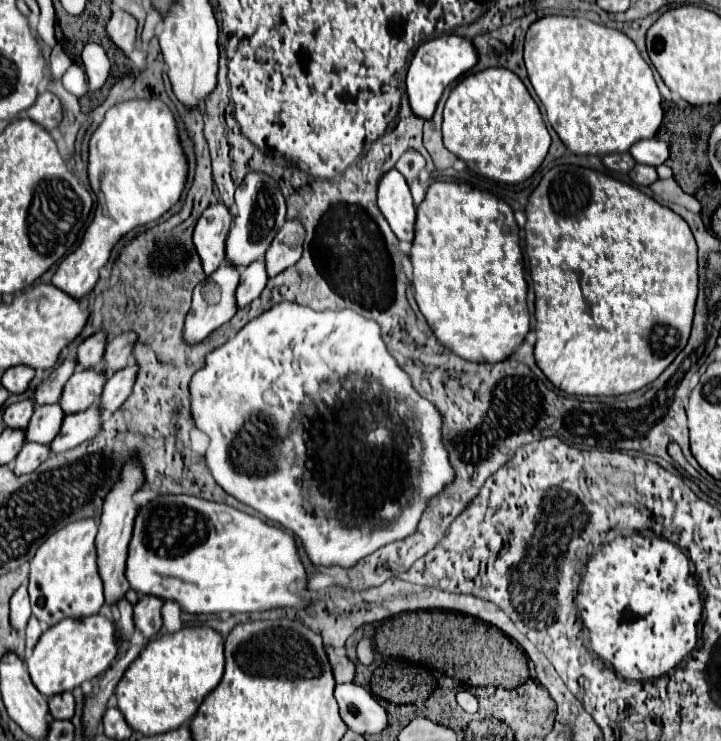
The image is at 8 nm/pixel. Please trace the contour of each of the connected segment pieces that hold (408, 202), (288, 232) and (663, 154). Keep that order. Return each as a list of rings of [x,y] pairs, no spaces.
[[[397,169],[387,171],[379,179],[377,205],[383,213],[383,217],[387,219],[391,231],[399,239],[411,241],[413,239],[413,225],[415,225],[415,205],[413,205],[409,185]]]
[[[291,219],[283,225],[283,229],[275,235],[265,255],[269,277],[275,277],[277,273],[285,271],[287,267],[295,265],[301,259],[303,239],[305,239],[305,227],[301,221]]]
[[[645,139],[645,141],[637,141],[629,153],[633,155],[633,159],[637,163],[643,163],[643,165],[661,165],[665,163],[665,159],[669,157],[669,147],[663,143],[663,141],[657,141],[657,139]]]

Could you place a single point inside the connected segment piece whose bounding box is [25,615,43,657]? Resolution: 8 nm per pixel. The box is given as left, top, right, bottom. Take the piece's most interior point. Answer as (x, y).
(33, 630)

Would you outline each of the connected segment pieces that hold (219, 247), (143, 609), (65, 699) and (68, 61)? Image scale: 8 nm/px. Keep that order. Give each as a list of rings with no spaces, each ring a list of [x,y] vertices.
[[[213,203],[197,221],[193,243],[207,275],[211,275],[225,261],[225,235],[229,235],[229,227],[231,213],[223,203]]]
[[[147,595],[147,597],[141,597],[139,603],[133,607],[135,627],[143,633],[145,639],[151,639],[161,629],[161,605],[163,605],[163,599]]]
[[[73,693],[55,695],[49,699],[49,713],[53,719],[73,719],[75,715],[75,697]]]
[[[61,45],[53,47],[51,53],[51,61],[49,61],[49,71],[51,71],[51,79],[59,81],[63,77],[63,73],[73,65],[73,59],[61,49]]]

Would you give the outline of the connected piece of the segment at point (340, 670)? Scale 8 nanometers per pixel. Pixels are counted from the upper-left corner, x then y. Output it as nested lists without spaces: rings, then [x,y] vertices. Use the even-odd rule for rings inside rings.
[[[327,647],[327,655],[333,667],[333,675],[337,683],[349,683],[355,679],[355,665],[353,661],[347,657],[345,649],[335,649],[335,647]]]

